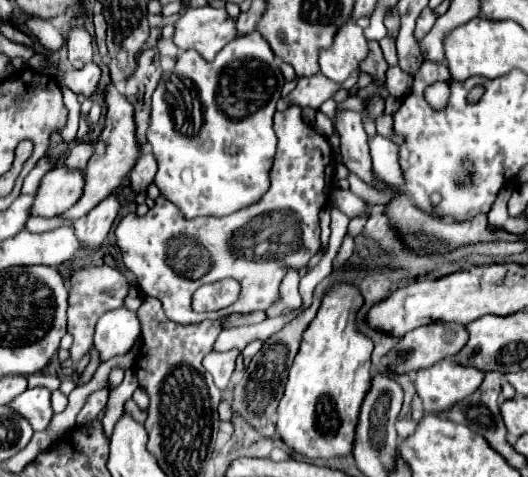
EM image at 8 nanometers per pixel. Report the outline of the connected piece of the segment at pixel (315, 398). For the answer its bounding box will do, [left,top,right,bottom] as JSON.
[277,284,373,458]

